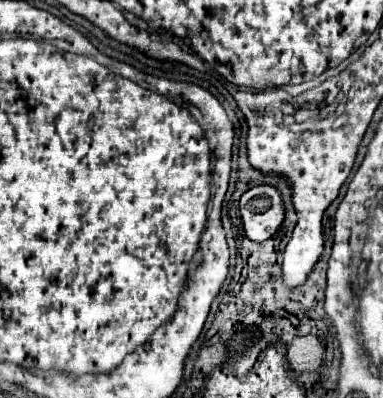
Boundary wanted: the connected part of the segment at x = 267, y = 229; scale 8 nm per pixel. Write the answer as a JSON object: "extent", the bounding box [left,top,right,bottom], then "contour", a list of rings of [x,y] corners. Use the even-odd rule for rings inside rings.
{"extent":[240,184,284,242],"contour":[[[270,184],[252,186],[240,198],[240,216],[244,232],[254,242],[264,242],[284,222],[284,204],[278,188]]]}

